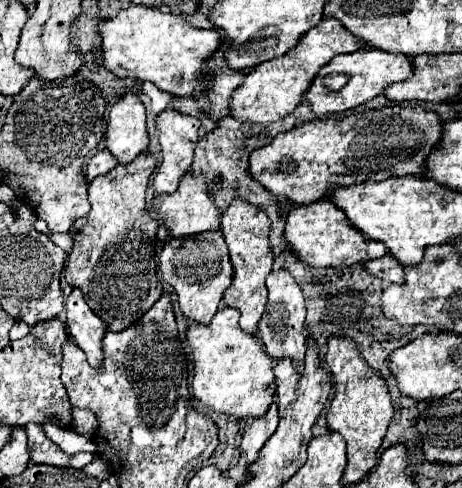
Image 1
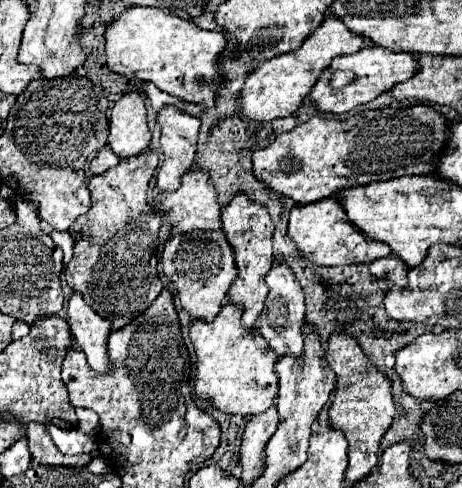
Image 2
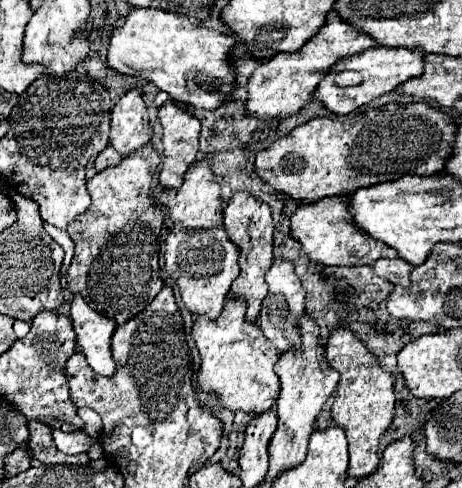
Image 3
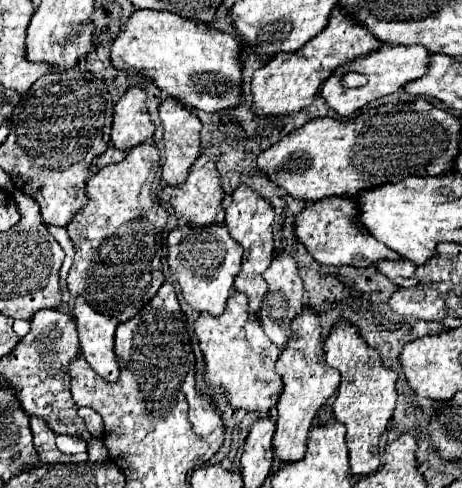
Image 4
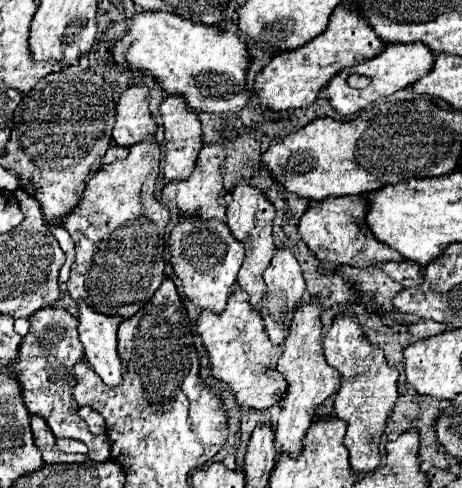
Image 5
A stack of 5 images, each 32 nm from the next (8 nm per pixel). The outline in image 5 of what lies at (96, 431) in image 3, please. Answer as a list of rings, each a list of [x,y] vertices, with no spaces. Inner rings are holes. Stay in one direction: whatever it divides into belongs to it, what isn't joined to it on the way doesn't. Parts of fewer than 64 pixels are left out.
[[[80,408],[80,412],[78,412],[80,416],[82,416],[82,420],[90,426],[90,432],[92,434],[102,434],[102,426],[104,426],[104,418],[100,416],[100,412],[96,412],[96,410],[92,410],[92,408]]]

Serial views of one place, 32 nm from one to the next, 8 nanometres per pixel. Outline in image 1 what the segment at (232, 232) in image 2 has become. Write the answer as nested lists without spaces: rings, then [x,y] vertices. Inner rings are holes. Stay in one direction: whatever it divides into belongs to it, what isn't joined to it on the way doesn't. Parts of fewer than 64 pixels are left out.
[[[232,200],[232,204],[226,208],[226,212],[222,214],[222,226],[220,226],[224,240],[230,248],[230,258],[234,264],[234,280],[230,284],[230,288],[224,292],[224,302],[226,306],[232,306],[236,310],[240,310],[240,326],[246,332],[256,332],[256,324],[266,308],[266,298],[268,298],[268,290],[266,290],[266,276],[272,270],[272,262],[274,262],[274,254],[272,254],[272,246],[268,240],[270,234],[270,218],[266,216],[266,212],[246,200]]]

